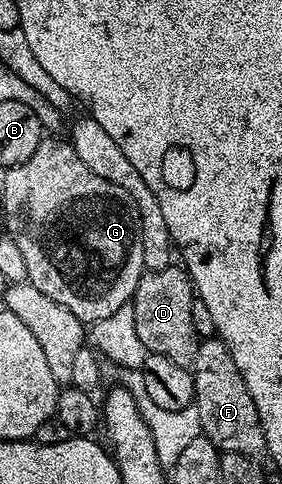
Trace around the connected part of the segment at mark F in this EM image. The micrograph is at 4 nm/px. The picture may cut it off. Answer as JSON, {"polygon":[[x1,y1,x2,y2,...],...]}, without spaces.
{"polygon":[[216,337,200,340,191,370,193,403,199,411,201,434,209,438,222,452,234,451,260,460,266,450,259,409,255,409,255,401,251,393,247,393,243,373,239,373,239,365,235,365,235,357,231,357,225,342]]}

